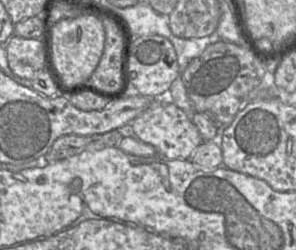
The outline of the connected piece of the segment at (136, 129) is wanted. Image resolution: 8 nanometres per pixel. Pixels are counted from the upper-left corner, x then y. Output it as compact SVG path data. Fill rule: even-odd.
M166 98L153 100L152 105L136 117L128 126L129 133L141 141L153 145L157 154L166 160L190 160L203 139L191 121L191 116Z

